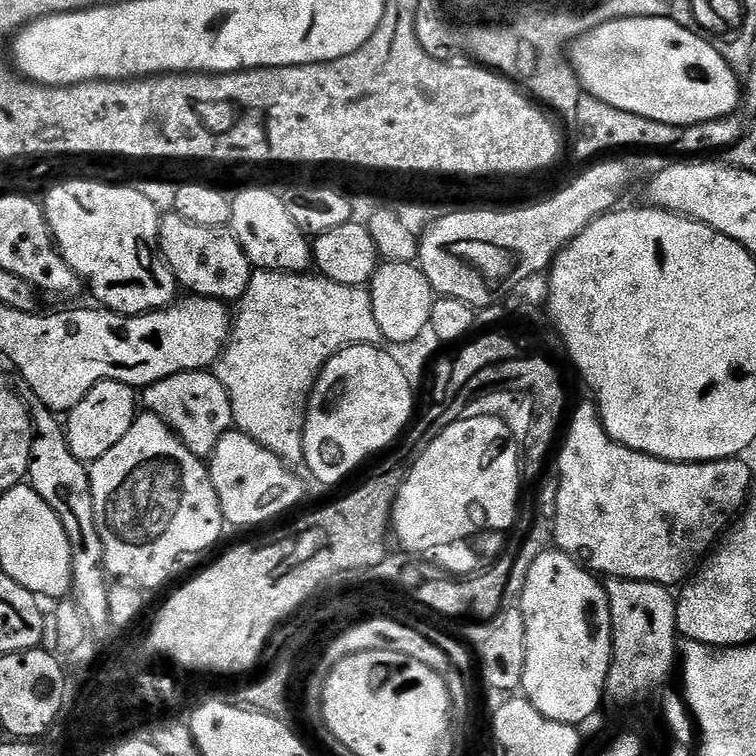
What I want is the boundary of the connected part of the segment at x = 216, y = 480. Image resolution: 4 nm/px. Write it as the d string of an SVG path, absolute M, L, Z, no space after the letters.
M229 430L222 434L207 465L212 475L212 485L218 494L218 502L222 506L222 514L231 527L232 524L236 528L264 524L290 511L304 496L304 484L288 469L291 467L239 430Z

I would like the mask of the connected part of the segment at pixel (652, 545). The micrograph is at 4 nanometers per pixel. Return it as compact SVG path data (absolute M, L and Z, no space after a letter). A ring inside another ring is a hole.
M591 399L573 410L556 468L559 488L554 501L555 547L601 577L645 580L665 586L679 585L701 563L705 553L717 543L716 535L731 522L736 511L737 515L745 507L750 495L748 487L754 481L752 472L738 458L703 462L660 460L620 444L604 429L600 410Z

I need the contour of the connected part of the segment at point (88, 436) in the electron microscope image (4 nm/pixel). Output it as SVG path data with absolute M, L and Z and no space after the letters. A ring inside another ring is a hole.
M103 380L95 384L82 398L82 402L78 402L78 406L74 406L66 413L64 433L74 458L85 462L102 458L102 454L106 454L106 450L110 450L112 447L118 446L118 442L122 442L126 430L130 430L137 415L137 389L130 387L129 384L113 380Z

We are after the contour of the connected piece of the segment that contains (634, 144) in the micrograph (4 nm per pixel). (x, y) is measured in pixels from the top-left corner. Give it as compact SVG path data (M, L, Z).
M587 94L581 95L580 101L578 102L577 106L577 114L574 119L574 124L578 127L580 127L580 137L577 138L576 140L576 156L580 160L588 160L591 161L593 158L591 156L596 156L599 154L599 152L608 152L611 150L611 148L632 148L628 150L660 150L656 148L668 148L671 149L677 142L679 142L680 134L681 134L681 129L677 127L675 124L663 124L662 122L654 122L650 118L642 118L638 114L630 114L626 110L618 110L614 106L610 106L606 102L602 102L598 98L594 98L593 96L589 96Z

